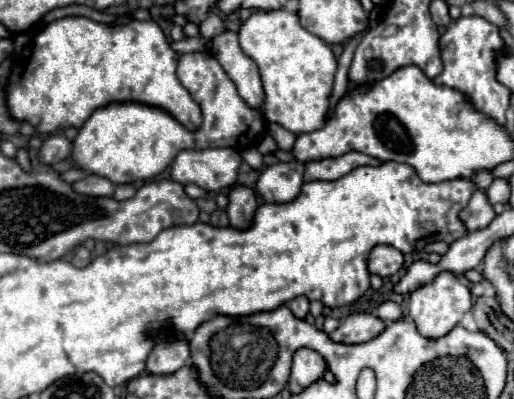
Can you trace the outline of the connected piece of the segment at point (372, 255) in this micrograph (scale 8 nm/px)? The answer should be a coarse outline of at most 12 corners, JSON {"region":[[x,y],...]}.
{"region":[[375,246],[367,266],[381,278],[393,276],[403,264],[397,248]]}

